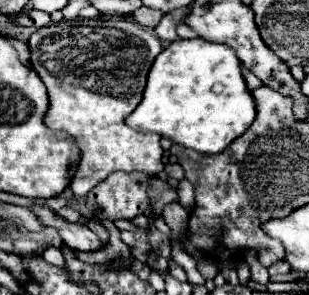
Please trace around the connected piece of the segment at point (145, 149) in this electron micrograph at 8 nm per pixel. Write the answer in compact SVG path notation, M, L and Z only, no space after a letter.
M100 16L100 18L92 18L92 20L82 20L82 18L74 18L74 20L62 20L62 22L56 22L52 26L46 26L46 28L40 28L36 30L30 40L28 40L28 46L30 46L30 52L32 52L32 66L36 70L36 74L42 78L42 82L46 84L48 88L48 96L50 96L50 108L48 108L48 114L46 114L46 126L52 128L52 130L64 130L66 134L70 134L76 144L80 146L80 152L82 152L82 160L76 168L76 174L70 182L70 190L74 192L76 198L84 198L98 182L106 180L108 174L116 172L116 170L122 170L122 172L142 172L146 176L156 176L164 170L164 164L162 164L162 148L160 148L160 136L158 134L152 134L152 132L136 132L132 128L126 126L126 116L140 104L142 100L142 92L146 88L146 78L148 78L148 70L152 66L152 62L156 60L156 56L160 54L162 50L162 44L160 40L154 36L152 30L136 24L132 18L122 18L122 16Z

